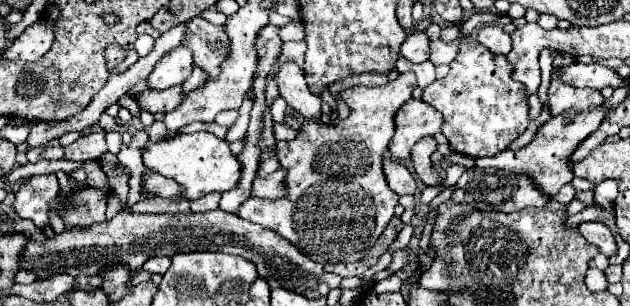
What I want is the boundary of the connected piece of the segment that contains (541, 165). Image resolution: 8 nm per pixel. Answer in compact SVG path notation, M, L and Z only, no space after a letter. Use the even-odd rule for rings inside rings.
M598 107L598 111L590 111L590 115L578 115L578 119L570 119L570 115L552 117L536 135L534 139L518 149L518 151L502 151L494 157L478 157L476 167L496 167L510 173L522 173L528 175L530 181L540 189L546 197L554 197L564 185L568 185L574 179L570 155L576 151L576 147L598 129L598 125L604 119L604 107Z

